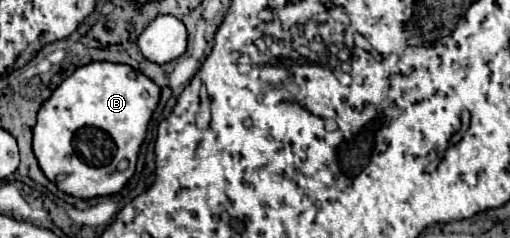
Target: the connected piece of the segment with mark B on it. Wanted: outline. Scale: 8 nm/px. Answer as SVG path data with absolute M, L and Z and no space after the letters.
M112 62L80 66L38 110L32 148L46 178L76 198L120 192L136 170L138 150L158 98L160 88L130 66Z

